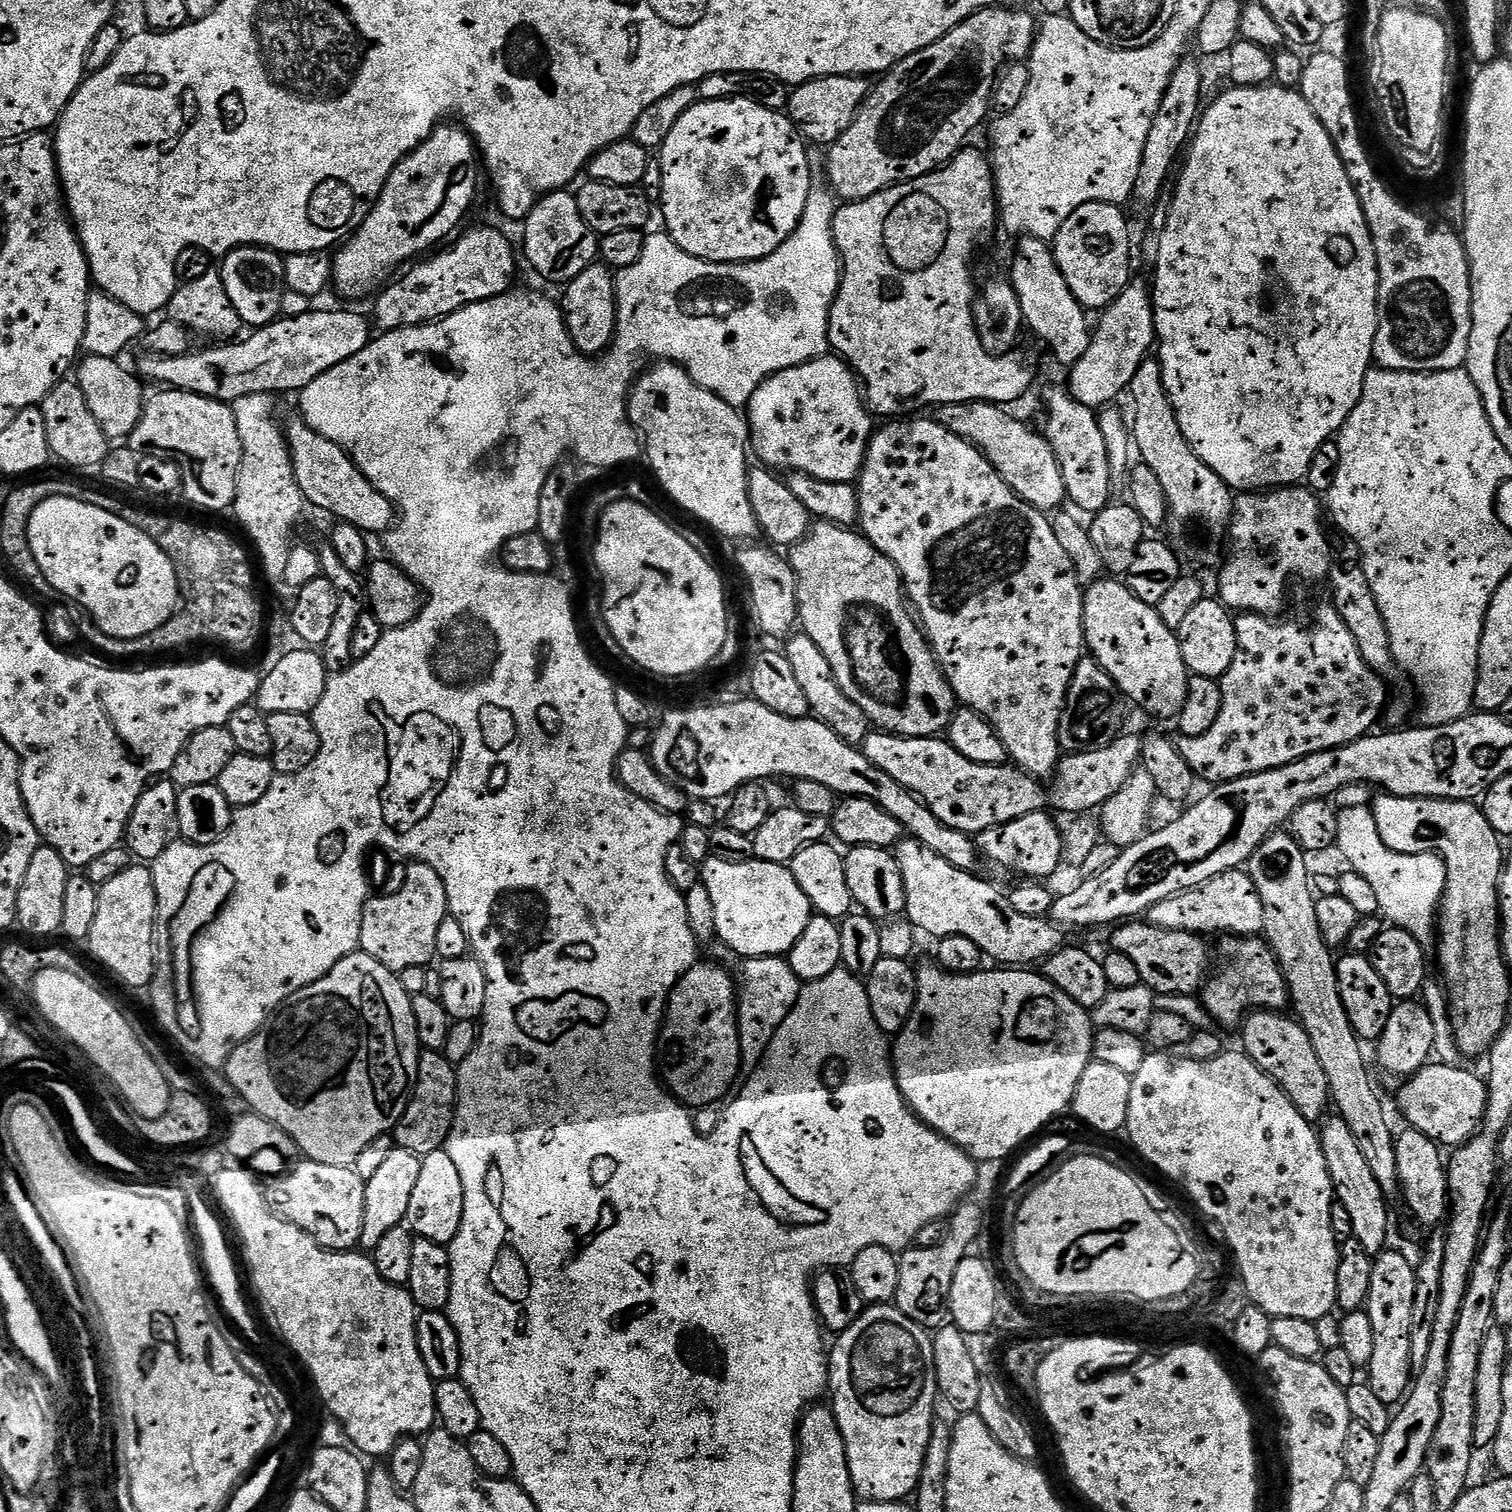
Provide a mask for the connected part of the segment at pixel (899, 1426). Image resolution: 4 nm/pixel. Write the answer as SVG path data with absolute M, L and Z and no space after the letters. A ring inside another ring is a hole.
M886 1303L865 1307L864 1313L835 1337L836 1345L833 1348L831 1345L828 1364L830 1396L832 1392L830 1407L846 1446L852 1490L861 1501L894 1504L907 1501L915 1493L932 1433L932 1415L936 1412L936 1402L938 1404L932 1339L929 1329Z

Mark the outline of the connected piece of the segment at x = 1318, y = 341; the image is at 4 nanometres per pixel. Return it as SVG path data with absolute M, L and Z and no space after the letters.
M1275 82L1260 88L1232 86L1229 89L1209 108L1207 105L1203 109L1186 149L1179 169L1180 181L1174 184L1173 202L1166 208L1168 221L1162 224L1161 245L1154 265L1156 285L1153 283L1150 291L1160 369L1178 426L1194 454L1198 454L1222 482L1246 493L1299 485L1308 475L1318 446L1333 439L1346 418L1350 418L1354 406L1358 406L1364 379L1374 364L1372 347L1380 321L1380 267L1366 214L1350 182L1350 174L1346 174L1346 166L1330 134L1326 134L1326 126L1322 126L1318 114L1310 110L1310 102L1306 102L1296 88L1281 88Z

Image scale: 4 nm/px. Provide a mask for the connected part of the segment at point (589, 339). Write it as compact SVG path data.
M597 262L578 278L563 285L564 300L559 301L560 311L564 313L564 325L574 342L574 346L585 356L593 358L605 353L616 339L616 290L618 284L614 279L613 269L603 262Z

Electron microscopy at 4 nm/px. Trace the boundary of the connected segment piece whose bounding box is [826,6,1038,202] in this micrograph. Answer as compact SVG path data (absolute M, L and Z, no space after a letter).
M981 8L930 46L910 54L871 85L854 122L827 149L826 183L841 201L865 200L905 180L917 180L943 168L961 148L968 135L988 116L992 89L1006 62L1027 61L1038 31L1037 17L1016 8Z

